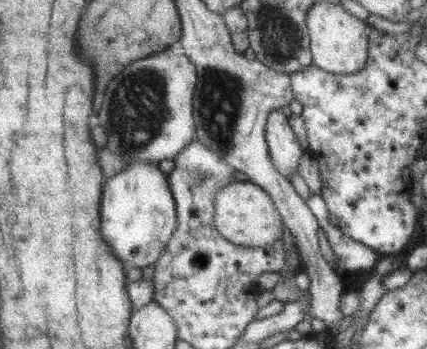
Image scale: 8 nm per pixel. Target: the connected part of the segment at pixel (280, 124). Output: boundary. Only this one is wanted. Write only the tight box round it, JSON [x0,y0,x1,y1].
[266,109,304,178]

